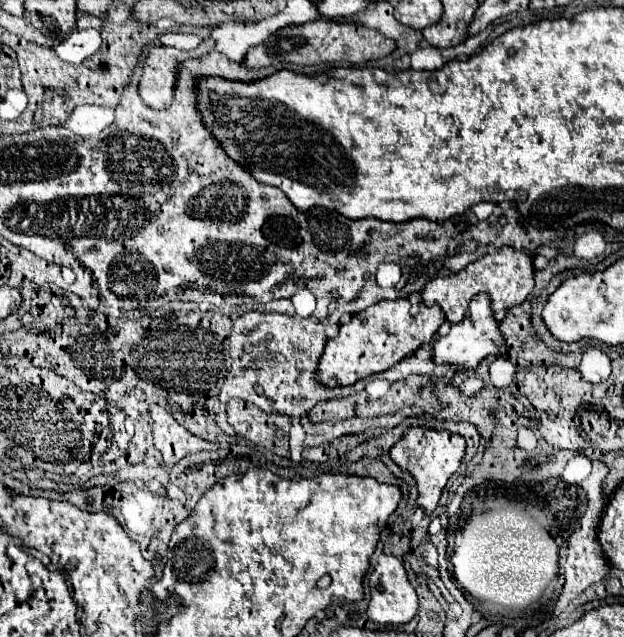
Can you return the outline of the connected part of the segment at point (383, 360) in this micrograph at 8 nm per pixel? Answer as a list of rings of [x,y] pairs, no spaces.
[[[408,299],[384,301],[352,315],[350,323],[340,327],[338,337],[330,339],[318,363],[316,381],[326,387],[354,385],[360,379],[382,373],[394,367],[404,357],[412,355],[418,347],[432,341],[438,327],[444,323],[442,309],[438,305],[412,307]]]

